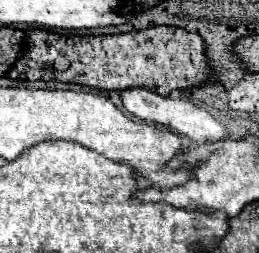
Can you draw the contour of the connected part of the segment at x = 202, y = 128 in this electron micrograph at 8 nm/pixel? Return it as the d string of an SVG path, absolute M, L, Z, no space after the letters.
M146 88L120 90L120 98L122 98L124 108L134 118L140 118L140 120L146 120L146 122L154 122L154 124L160 124L160 126L170 126L180 136L188 136L192 142L204 142L204 140L206 142L218 142L218 140L226 140L228 138L228 130L218 120L214 120L206 110L194 106L188 100L160 96L160 94L152 92L152 90L146 90Z

